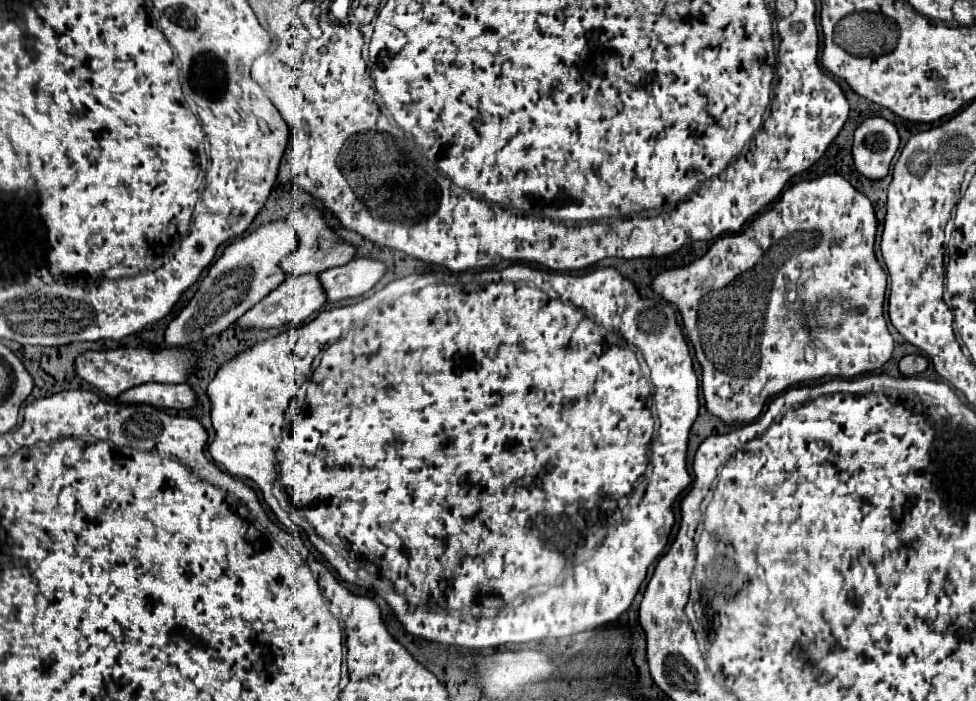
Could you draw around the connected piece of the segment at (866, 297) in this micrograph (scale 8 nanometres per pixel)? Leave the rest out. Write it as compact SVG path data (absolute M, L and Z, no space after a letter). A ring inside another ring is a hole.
M822 176L810 182L800 182L794 184L792 188L788 188L774 204L772 208L768 208L764 214L754 216L754 220L738 234L730 234L724 238L718 238L710 250L694 260L688 266L682 268L674 268L674 270L666 270L660 276L654 278L654 292L660 294L664 300L676 304L676 308L682 314L684 326L688 330L688 338L696 350L696 358L702 366L702 392L706 394L706 404L708 404L708 412L714 414L716 418L720 418L724 424L732 424L732 422L752 422L764 406L764 400L768 400L770 396L776 396L780 392L784 392L790 386L802 384L802 382L812 382L812 380L820 380L820 378L828 378L828 376L838 376L838 378L854 378L860 374L868 374L878 370L884 362L888 362L888 358L892 356L894 350L894 340L888 332L886 326L886 318L884 318L884 290L886 290L886 274L880 268L876 254L874 254L874 238L876 238L876 214L872 208L872 202L860 194L856 188L852 188L852 184L848 180L844 180L842 176ZM800 314L806 318L806 328L800 328ZM808 316L814 316L814 324L808 320ZM806 346L814 346L816 348L816 360L810 364L804 360L804 350Z

